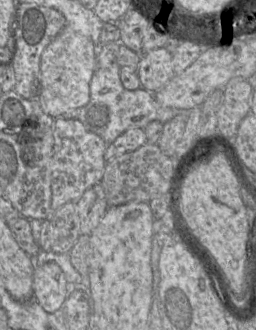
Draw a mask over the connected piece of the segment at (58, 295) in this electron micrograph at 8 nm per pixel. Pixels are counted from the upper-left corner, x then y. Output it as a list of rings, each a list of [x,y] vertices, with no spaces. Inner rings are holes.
[[[54,262],[35,265],[33,273],[33,297],[47,312],[54,313],[64,302],[67,281],[61,268]]]

